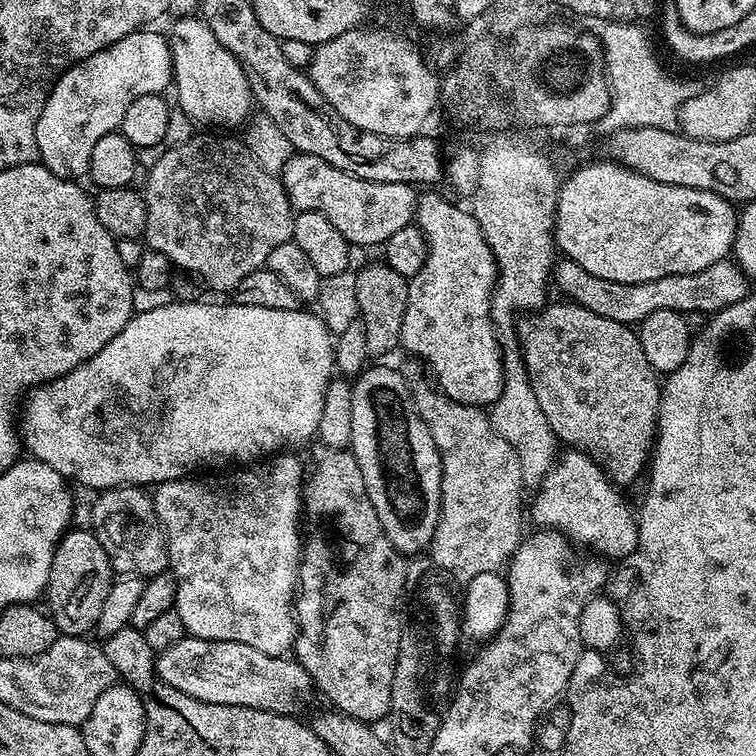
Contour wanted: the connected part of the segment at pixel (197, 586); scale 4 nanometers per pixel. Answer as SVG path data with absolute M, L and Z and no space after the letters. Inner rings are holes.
M276 454L271 458L265 459L263 462L253 463L251 466L241 467L233 476L208 476L205 480L192 480L196 478L185 478L183 480L167 480L164 484L155 485L154 491L151 493L152 505L156 511L156 516L160 519L160 527L164 530L164 540L168 544L168 567L174 574L174 578L178 582L178 594L176 595L175 612L182 618L182 626L185 633L190 636L197 636L203 640L229 640L230 642L246 642L246 646L254 646L258 650L262 650L262 654L267 656L284 656L293 651L298 625L296 623L296 614L294 611L294 601L298 595L298 581L301 579L300 557L302 555L302 513L304 511L304 482L306 479L306 464L299 460L296 456L284 456L288 454Z

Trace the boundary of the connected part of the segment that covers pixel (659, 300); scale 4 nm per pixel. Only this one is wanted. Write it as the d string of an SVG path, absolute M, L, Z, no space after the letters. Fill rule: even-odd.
M567 258L557 259L554 265L554 284L565 292L569 301L582 305L586 310L594 310L594 314L602 314L602 318L610 318L614 322L622 322L629 326L639 325L641 320L646 319L655 312L705 312L711 314L730 306L734 302L742 302L742 298L750 295L750 277L741 269L739 264L725 258L714 262L714 266L706 266L706 270L698 270L694 274L674 274L666 278L654 278L650 282L634 282L623 284L622 282L610 282L610 278L598 278L598 274L590 274L590 270L582 270L578 262Z

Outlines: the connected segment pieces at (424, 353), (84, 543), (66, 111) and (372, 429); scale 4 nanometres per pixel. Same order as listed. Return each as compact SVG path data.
M436 190L419 193L414 220L424 231L428 257L422 270L418 270L418 274L410 277L408 282L406 318L402 318L400 335L403 351L423 362L440 391L454 402L490 406L500 397L504 385L504 358L500 339L496 337L496 328L492 324L492 292L496 289L497 273L494 254L475 215L467 207L444 201Z
M87 527L75 528L65 532L64 537L60 539L54 562L50 566L46 589L46 608L61 636L84 636L95 629L98 614L102 614L106 594L110 594L114 579L108 552L102 550L102 542L96 533Z
M152 30L126 34L126 38L67 68L53 83L48 101L45 102L39 118L36 119L36 137L40 151L39 163L47 166L55 176L80 178L81 175L83 177L88 171L94 142L119 129L122 114L126 114L126 106L130 106L134 98L142 98L142 94L163 93L164 87L172 84L172 51L168 45L168 37L163 31L148 31Z
M365 367L352 389L354 426L350 451L362 470L366 494L378 510L386 538L399 552L420 554L434 538L440 517L442 466L426 422L418 414L404 376L395 367Z

